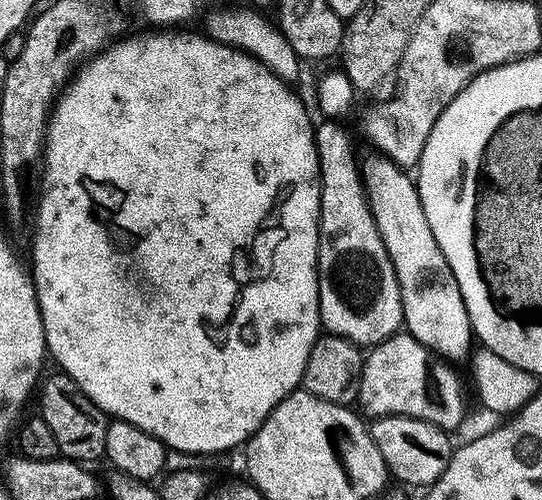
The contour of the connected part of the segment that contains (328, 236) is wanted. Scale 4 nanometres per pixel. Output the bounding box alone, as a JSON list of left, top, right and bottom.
[314,122,402,349]

